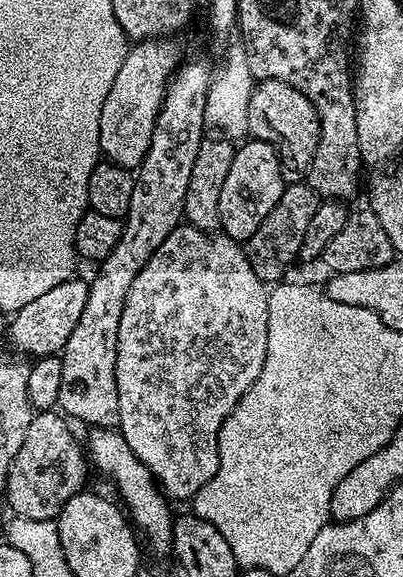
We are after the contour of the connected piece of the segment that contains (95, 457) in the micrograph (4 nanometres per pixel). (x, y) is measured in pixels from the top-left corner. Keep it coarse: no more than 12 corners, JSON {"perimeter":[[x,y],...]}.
{"perimeter":[[91,427],[89,461],[114,479],[133,527],[169,557],[176,516],[114,428]]}

